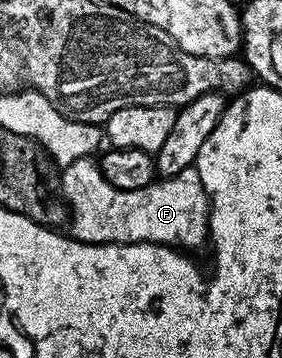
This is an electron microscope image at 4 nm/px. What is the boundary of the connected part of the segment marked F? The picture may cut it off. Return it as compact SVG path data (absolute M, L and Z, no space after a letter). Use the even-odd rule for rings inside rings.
M93 157L68 164L60 174L60 189L68 207L69 237L77 242L154 242L194 252L210 236L210 197L194 166L171 178L135 190L112 188Z

